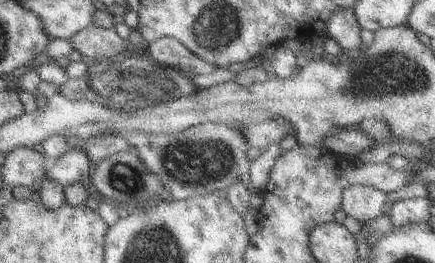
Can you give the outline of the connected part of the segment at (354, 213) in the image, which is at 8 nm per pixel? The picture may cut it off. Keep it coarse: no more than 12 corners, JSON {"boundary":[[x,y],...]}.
{"boundary":[[374,186],[344,190],[341,214],[363,224],[386,213]]}

